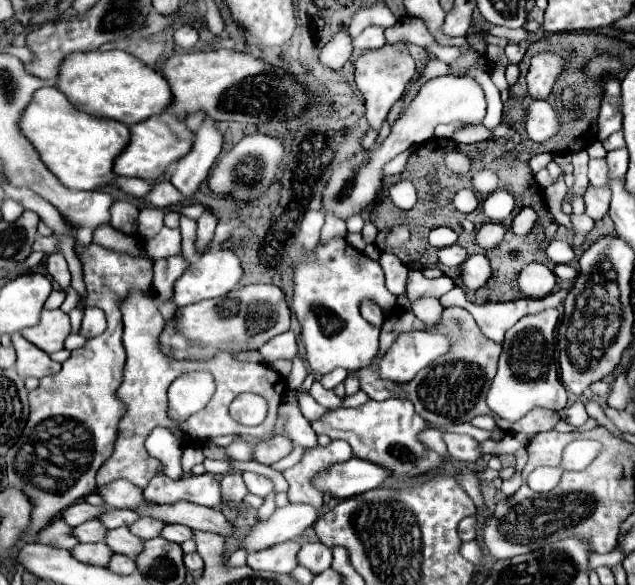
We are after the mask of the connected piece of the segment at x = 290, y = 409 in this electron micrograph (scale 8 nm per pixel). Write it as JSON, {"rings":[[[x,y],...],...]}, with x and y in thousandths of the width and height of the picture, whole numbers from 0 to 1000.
{"rings":[[[461,667],[449,670],[449,677],[443,680],[436,708],[439,708],[439,715],[446,715],[449,745],[461,759],[471,759],[477,766],[496,766],[499,762],[499,742],[493,738],[487,718],[474,708],[474,701],[468,694],[468,677]]]}

